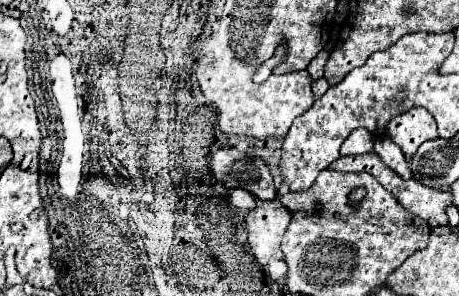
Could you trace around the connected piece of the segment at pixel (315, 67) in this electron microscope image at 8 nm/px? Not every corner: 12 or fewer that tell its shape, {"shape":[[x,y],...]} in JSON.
{"shape":[[322,48],[308,64],[312,78],[324,76],[324,64],[330,50]]}

